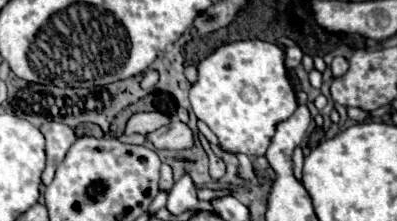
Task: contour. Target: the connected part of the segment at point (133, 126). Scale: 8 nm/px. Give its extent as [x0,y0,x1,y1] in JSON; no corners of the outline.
[125,112,169,134]

